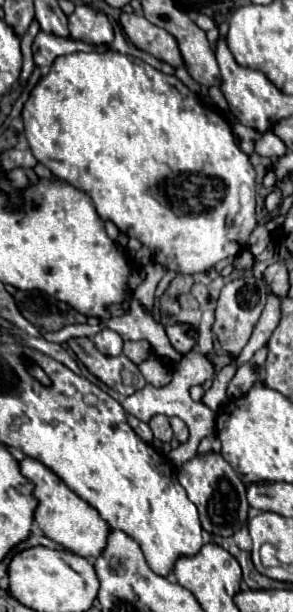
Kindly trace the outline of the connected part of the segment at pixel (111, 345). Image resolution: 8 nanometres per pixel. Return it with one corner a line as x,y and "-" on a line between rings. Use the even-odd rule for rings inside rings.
104,328
96,336
92,336
92,342
106,356
118,356
118,354
122,354
122,338
109,328

